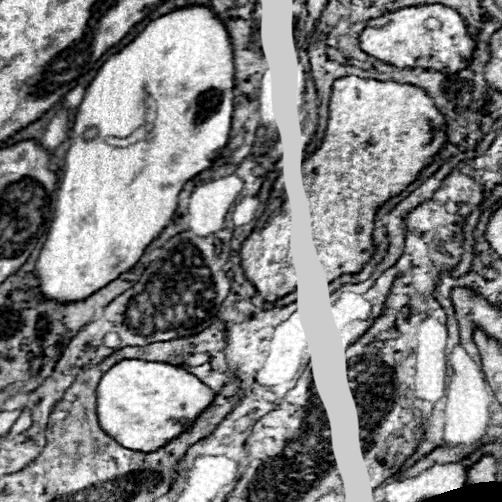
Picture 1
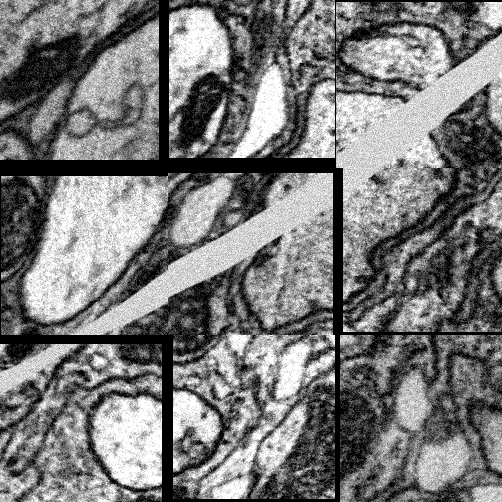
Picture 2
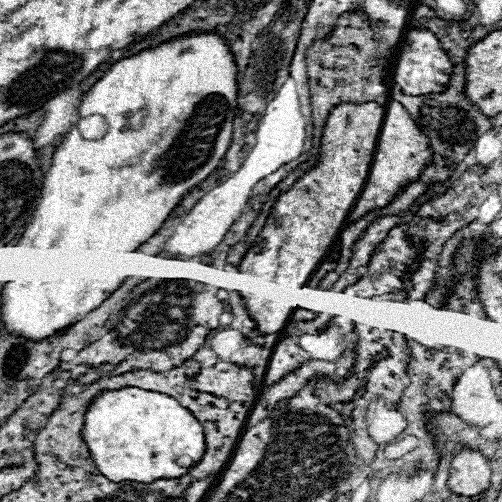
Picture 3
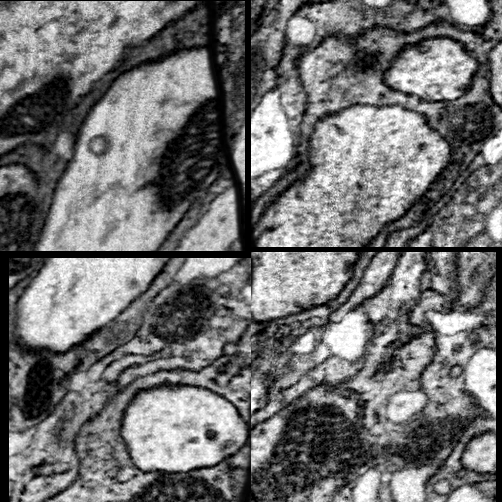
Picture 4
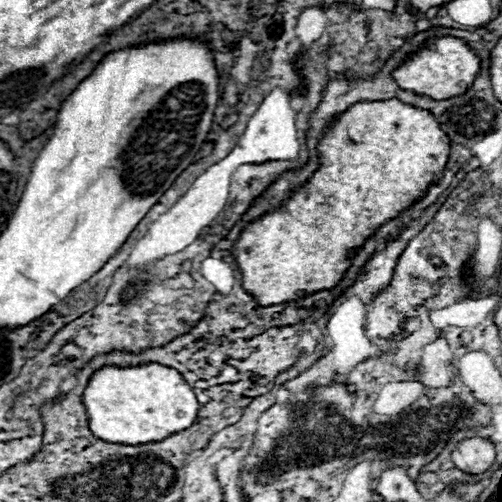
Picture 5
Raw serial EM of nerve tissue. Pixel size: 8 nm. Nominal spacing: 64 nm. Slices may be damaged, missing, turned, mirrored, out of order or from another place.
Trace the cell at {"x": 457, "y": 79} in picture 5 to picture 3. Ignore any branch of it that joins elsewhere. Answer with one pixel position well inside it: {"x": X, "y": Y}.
{"x": 414, "y": 59}

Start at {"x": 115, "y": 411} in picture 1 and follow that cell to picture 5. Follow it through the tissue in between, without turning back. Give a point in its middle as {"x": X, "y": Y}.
{"x": 143, "y": 405}

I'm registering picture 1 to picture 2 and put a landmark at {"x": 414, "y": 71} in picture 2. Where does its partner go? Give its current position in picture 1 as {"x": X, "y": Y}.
{"x": 442, "y": 58}

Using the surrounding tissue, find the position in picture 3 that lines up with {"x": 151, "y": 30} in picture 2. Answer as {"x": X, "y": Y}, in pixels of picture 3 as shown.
{"x": 168, "y": 44}

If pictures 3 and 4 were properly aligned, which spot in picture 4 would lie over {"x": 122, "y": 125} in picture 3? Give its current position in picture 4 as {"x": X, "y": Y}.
{"x": 127, "y": 136}

